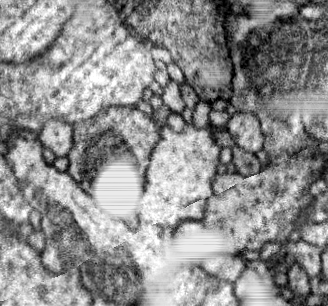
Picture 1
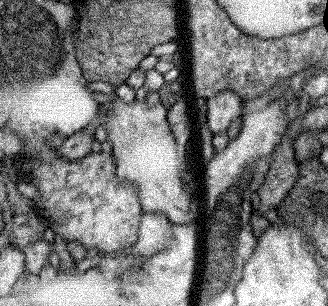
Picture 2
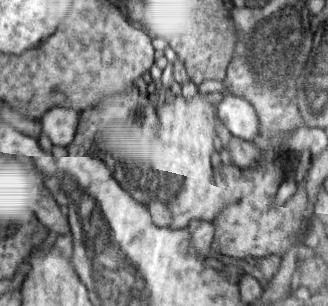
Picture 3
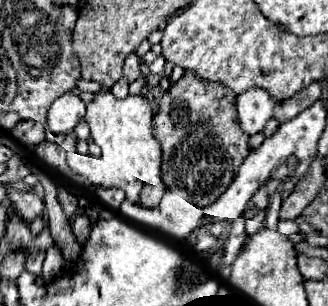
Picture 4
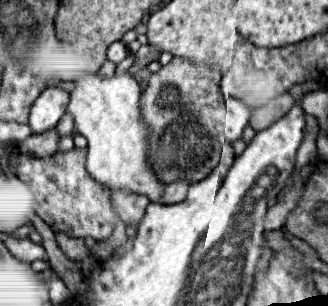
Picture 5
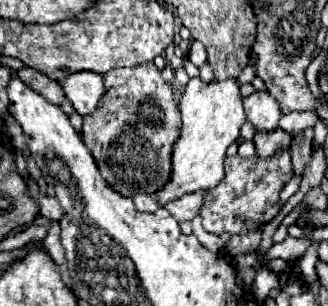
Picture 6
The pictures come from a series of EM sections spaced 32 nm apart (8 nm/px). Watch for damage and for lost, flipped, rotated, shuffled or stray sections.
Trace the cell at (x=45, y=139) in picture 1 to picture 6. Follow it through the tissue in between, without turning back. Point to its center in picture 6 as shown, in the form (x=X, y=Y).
(x=85, y=89)

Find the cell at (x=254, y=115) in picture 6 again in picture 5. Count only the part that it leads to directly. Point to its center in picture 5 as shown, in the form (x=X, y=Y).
(x=48, y=107)

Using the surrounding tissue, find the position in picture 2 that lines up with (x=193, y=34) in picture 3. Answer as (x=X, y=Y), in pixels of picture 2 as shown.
(x=117, y=43)

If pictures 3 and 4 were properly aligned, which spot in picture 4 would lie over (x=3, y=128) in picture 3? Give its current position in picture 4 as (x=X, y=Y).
(x=315, y=111)

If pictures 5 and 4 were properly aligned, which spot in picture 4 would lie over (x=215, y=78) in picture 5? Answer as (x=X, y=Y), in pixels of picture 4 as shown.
(x=229, y=94)

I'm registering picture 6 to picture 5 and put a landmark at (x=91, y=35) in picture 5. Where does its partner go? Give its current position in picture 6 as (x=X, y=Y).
(x=219, y=36)

